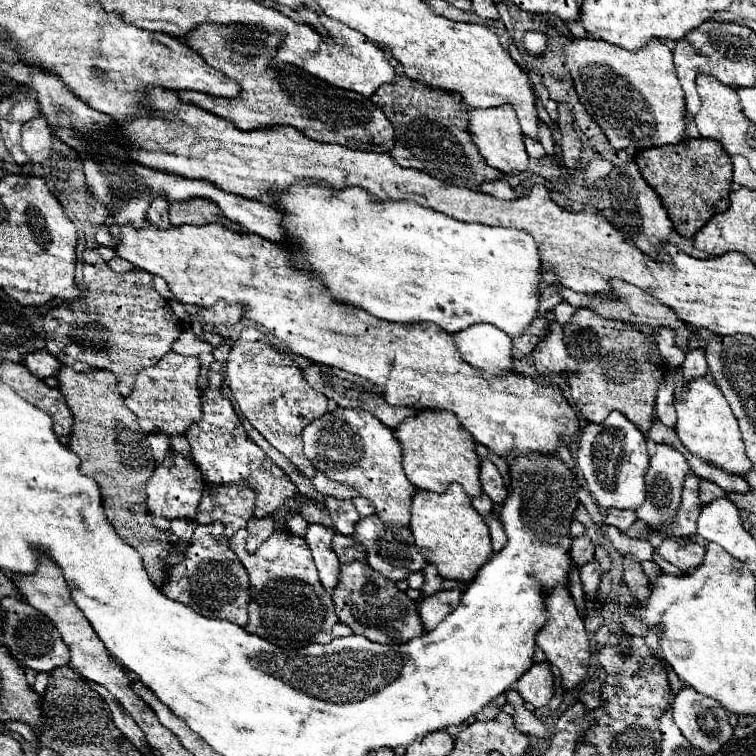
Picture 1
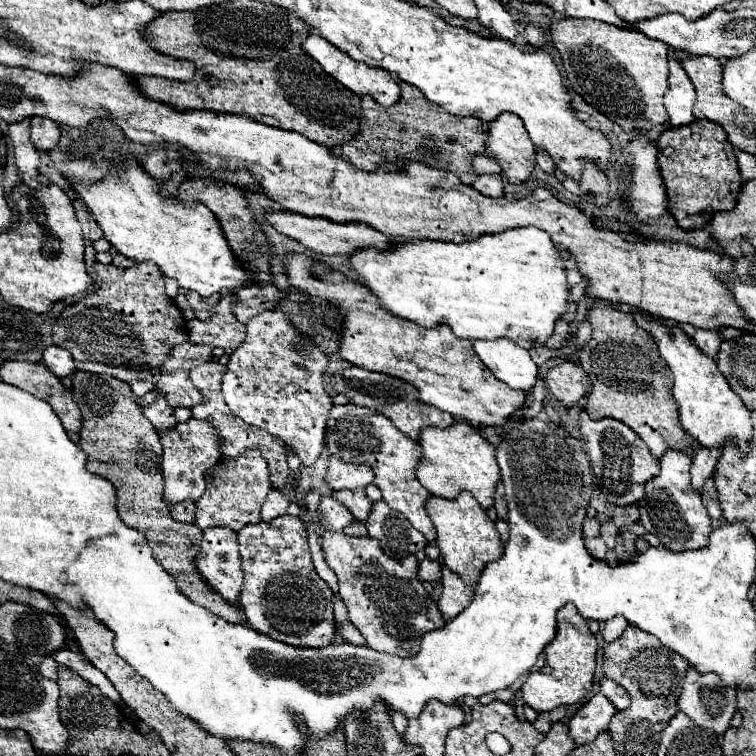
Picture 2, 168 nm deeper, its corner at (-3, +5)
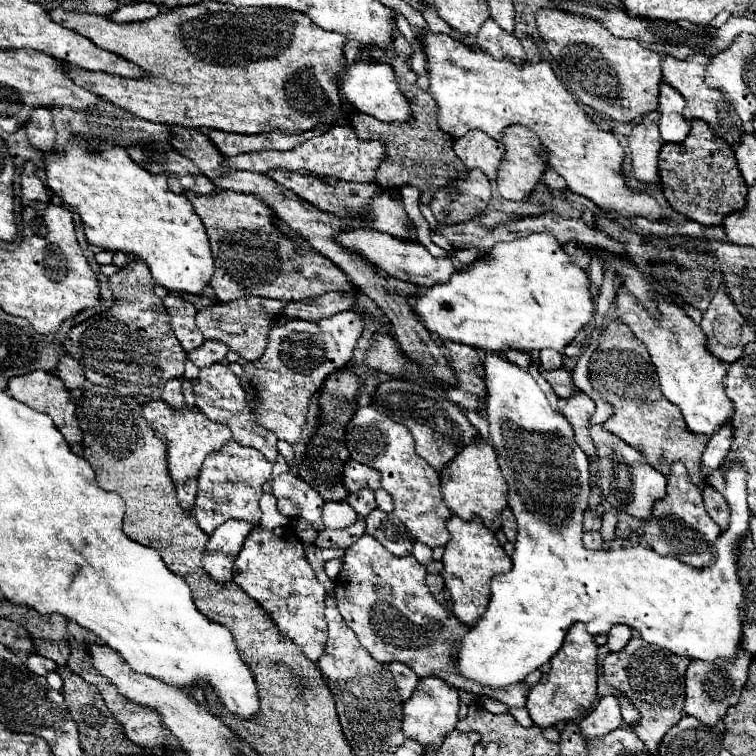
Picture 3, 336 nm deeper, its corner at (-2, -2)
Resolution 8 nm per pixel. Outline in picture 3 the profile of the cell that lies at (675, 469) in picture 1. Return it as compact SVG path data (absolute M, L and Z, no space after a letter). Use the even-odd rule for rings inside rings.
M672 463L672 471L666 477L666 497L658 499L652 507L652 515L644 521L644 541L660 555L676 557L692 567L706 567L712 565L716 557L714 541L720 535L720 527L710 519L702 505L700 489L690 481L686 467L682 463Z

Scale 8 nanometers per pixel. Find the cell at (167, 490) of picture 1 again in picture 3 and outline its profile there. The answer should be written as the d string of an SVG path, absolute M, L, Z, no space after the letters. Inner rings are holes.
M152 401L144 405L142 413L152 431L156 431L156 437L166 443L168 473L174 485L186 485L190 479L196 479L204 459L212 453L218 453L220 449L224 449L226 443L232 441L230 429L210 421L198 409L182 409L180 413L176 413L174 409L168 409L168 405L164 405L162 401Z

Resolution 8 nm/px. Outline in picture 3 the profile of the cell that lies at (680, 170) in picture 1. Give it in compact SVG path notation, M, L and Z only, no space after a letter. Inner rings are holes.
M702 119L692 121L692 129L686 141L662 145L658 169L660 185L670 207L686 219L694 219L702 227L722 225L726 215L740 211L746 205L748 187L740 177L734 149L714 135L710 125Z

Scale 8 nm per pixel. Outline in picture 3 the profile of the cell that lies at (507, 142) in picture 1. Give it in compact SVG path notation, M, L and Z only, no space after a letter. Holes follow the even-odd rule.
M510 125L504 131L502 143L504 143L506 151L504 151L504 159L502 159L500 169L498 169L498 179L496 179L498 191L508 201L522 201L536 187L536 183L542 177L544 167L546 167L546 163L536 155L540 149L540 141L536 141L536 135L530 133L528 129L520 127L520 125Z

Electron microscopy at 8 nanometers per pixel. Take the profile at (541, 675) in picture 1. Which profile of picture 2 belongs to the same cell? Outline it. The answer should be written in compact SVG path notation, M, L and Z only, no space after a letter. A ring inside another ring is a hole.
M567 604L557 614L557 634L545 648L547 664L553 670L549 674L533 672L521 692L526 704L535 712L550 712L558 706L569 706L583 700L587 692L593 688L593 674L595 674L595 652L597 640L587 626L587 620L577 612L573 604Z

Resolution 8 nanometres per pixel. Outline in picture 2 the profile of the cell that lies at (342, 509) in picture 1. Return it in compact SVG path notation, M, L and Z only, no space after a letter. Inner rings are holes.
M363 488L361 490L337 490L337 492L333 492L333 496L351 510L351 514L355 516L355 520L365 522L365 518L369 516L369 510L371 510L373 504L367 498L367 494L365 494Z

